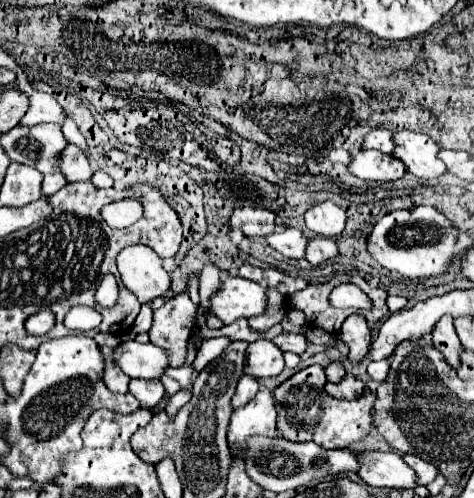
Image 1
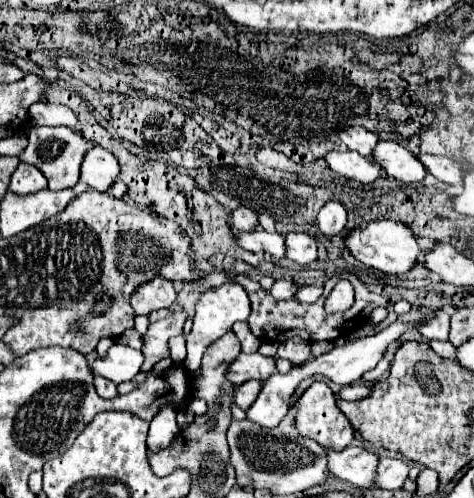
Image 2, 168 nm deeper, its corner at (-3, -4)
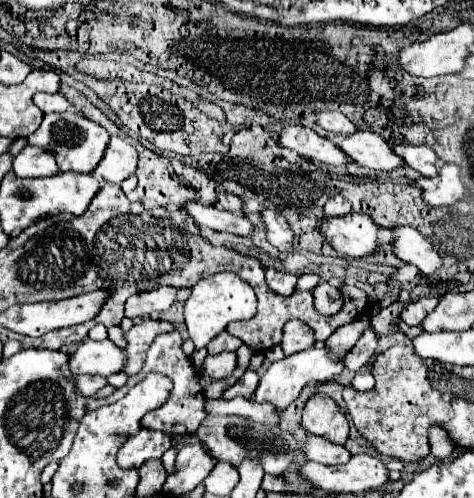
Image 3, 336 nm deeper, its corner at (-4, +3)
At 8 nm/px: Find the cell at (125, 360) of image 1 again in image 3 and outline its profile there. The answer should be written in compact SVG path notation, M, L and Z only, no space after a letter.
M110 339L104 341L82 341L68 359L68 367L74 375L102 375L108 377L112 373L118 373L124 363L124 351L116 347Z

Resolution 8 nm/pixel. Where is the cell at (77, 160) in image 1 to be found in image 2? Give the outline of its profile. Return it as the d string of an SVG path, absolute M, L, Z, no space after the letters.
M95 146L91 148L91 152L87 152L87 156L83 156L81 182L85 182L89 188L105 192L111 188L117 176L119 176L119 164L115 156L111 156L111 152L107 152L105 148Z

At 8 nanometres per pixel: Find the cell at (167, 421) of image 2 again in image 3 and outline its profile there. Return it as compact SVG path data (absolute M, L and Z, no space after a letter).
M140 429L118 451L116 463L120 469L140 469L144 461L160 459L170 449L170 435L162 431Z

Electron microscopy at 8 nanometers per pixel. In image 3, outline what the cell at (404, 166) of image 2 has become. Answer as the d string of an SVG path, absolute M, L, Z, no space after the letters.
M356 131L342 139L338 147L350 161L374 171L392 171L406 165L396 153L392 153L392 147L386 143L386 139L372 131Z

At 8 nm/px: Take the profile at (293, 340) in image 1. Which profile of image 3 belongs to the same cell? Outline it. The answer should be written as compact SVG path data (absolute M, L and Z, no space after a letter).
M288 321L282 329L282 351L284 355L292 355L292 353L298 353L298 351L304 351L308 347L312 347L316 343L314 339L314 333L312 329L302 323L302 321Z

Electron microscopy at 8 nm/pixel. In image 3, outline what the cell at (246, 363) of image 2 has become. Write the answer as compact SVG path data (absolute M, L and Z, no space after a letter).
M236 353L208 355L202 363L202 375L210 379L224 379L234 371L234 367L236 367Z

